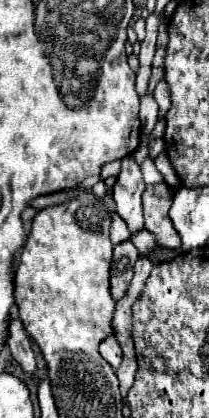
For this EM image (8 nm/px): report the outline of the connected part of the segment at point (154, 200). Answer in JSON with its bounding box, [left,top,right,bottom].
[142,182,180,250]

